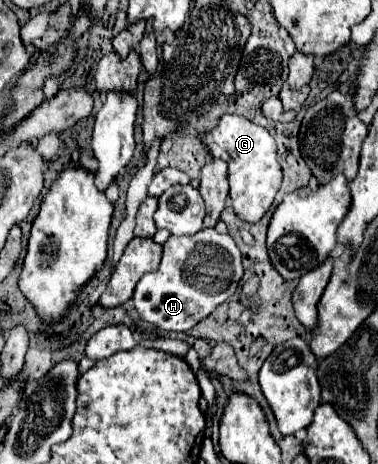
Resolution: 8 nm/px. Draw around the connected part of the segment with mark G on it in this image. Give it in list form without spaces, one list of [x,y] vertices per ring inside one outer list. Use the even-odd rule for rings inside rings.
[[[224,113],[212,129],[198,133],[198,137],[208,147],[212,157],[218,157],[228,163],[230,203],[234,213],[248,223],[258,223],[270,209],[282,183],[282,169],[276,157],[276,143],[268,129],[248,121],[246,117]]]

